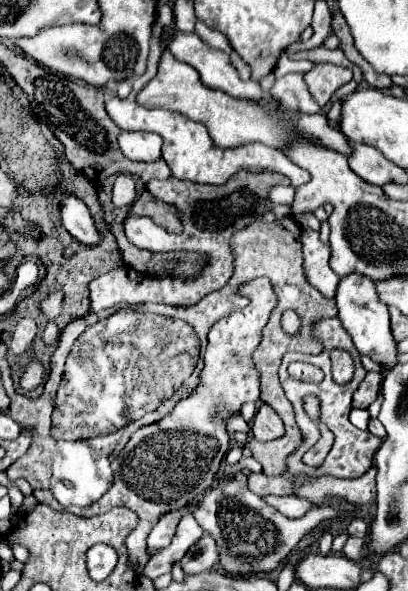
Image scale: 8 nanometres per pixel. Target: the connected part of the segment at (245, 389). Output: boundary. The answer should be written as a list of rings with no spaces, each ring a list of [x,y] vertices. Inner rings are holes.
[[[256,279],[256,281],[250,281],[248,285],[242,285],[240,287],[240,293],[242,295],[248,295],[250,299],[250,305],[232,313],[230,317],[226,319],[220,319],[218,323],[212,325],[210,333],[208,333],[208,345],[206,345],[206,353],[204,353],[204,369],[200,373],[200,385],[198,389],[192,393],[192,397],[188,399],[182,399],[174,411],[164,417],[162,421],[158,423],[152,423],[148,427],[142,427],[138,429],[132,439],[128,441],[128,445],[122,449],[120,457],[116,457],[116,461],[112,463],[112,469],[114,469],[114,485],[110,487],[110,491],[96,503],[92,503],[90,507],[84,507],[84,509],[78,509],[78,507],[66,507],[62,509],[60,503],[52,497],[52,493],[38,493],[38,501],[48,505],[50,509],[56,509],[56,511],[68,511],[72,515],[78,515],[78,517],[92,517],[92,515],[100,515],[100,513],[106,513],[108,509],[116,507],[116,505],[126,505],[130,507],[136,515],[138,515],[138,525],[132,529],[132,533],[126,537],[126,549],[128,549],[128,563],[132,565],[132,569],[136,569],[136,573],[142,573],[144,565],[148,563],[150,555],[144,553],[144,541],[150,533],[150,529],[158,523],[158,519],[168,513],[168,511],[174,511],[174,509],[182,509],[186,505],[190,505],[192,501],[196,501],[196,497],[200,493],[204,493],[206,489],[212,487],[214,479],[216,479],[216,473],[220,469],[220,461],[224,459],[224,455],[230,448],[230,436],[226,430],[226,419],[240,413],[242,405],[252,401],[256,403],[256,397],[260,393],[260,385],[258,385],[258,371],[254,369],[252,365],[252,351],[258,347],[260,343],[260,333],[262,333],[262,327],[268,323],[268,317],[270,317],[270,311],[274,309],[276,305],[276,295],[272,291],[272,285],[268,279]]]

